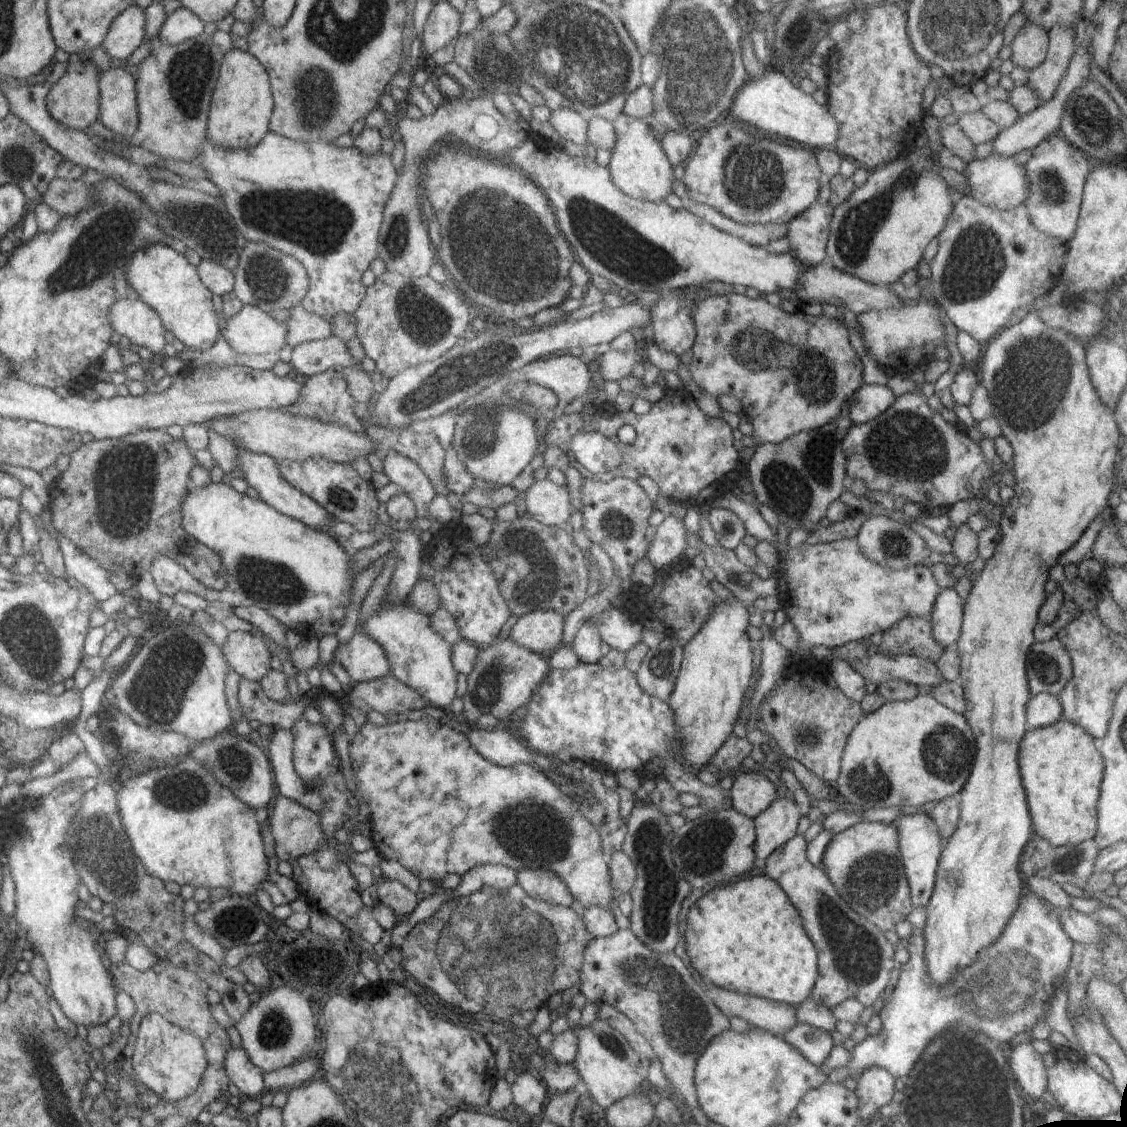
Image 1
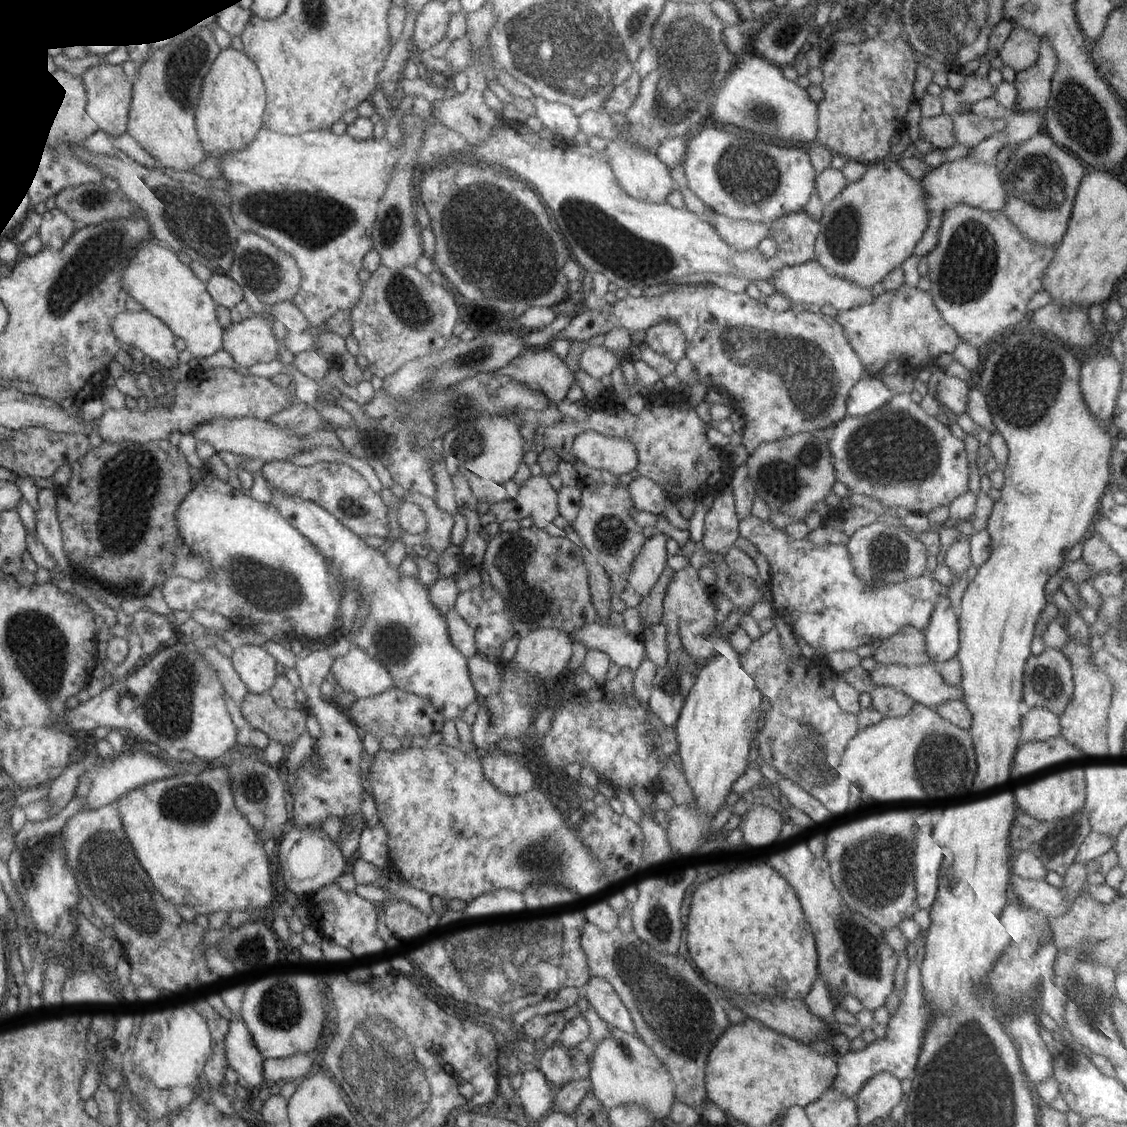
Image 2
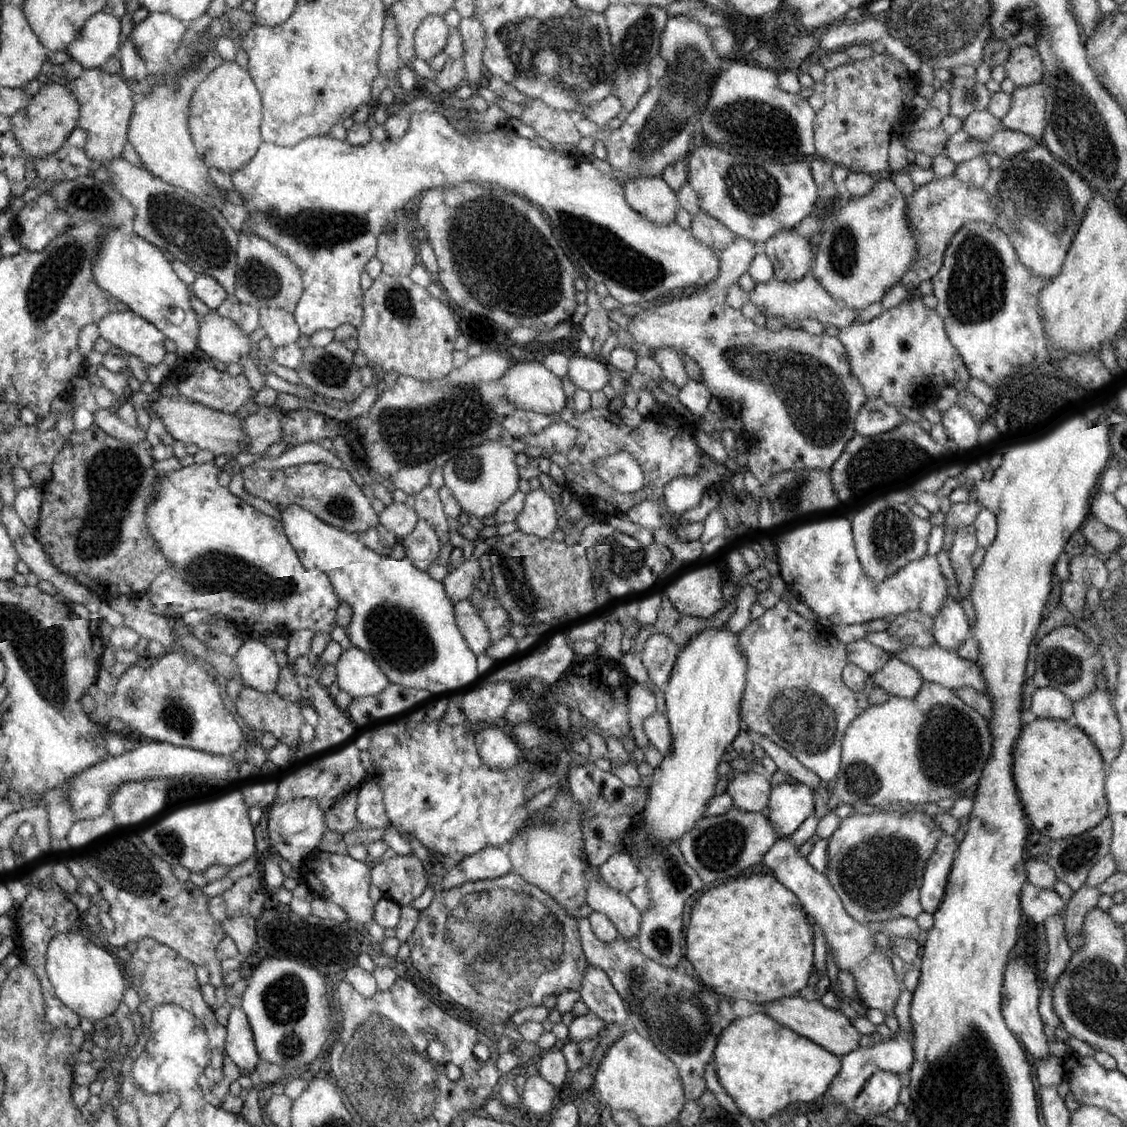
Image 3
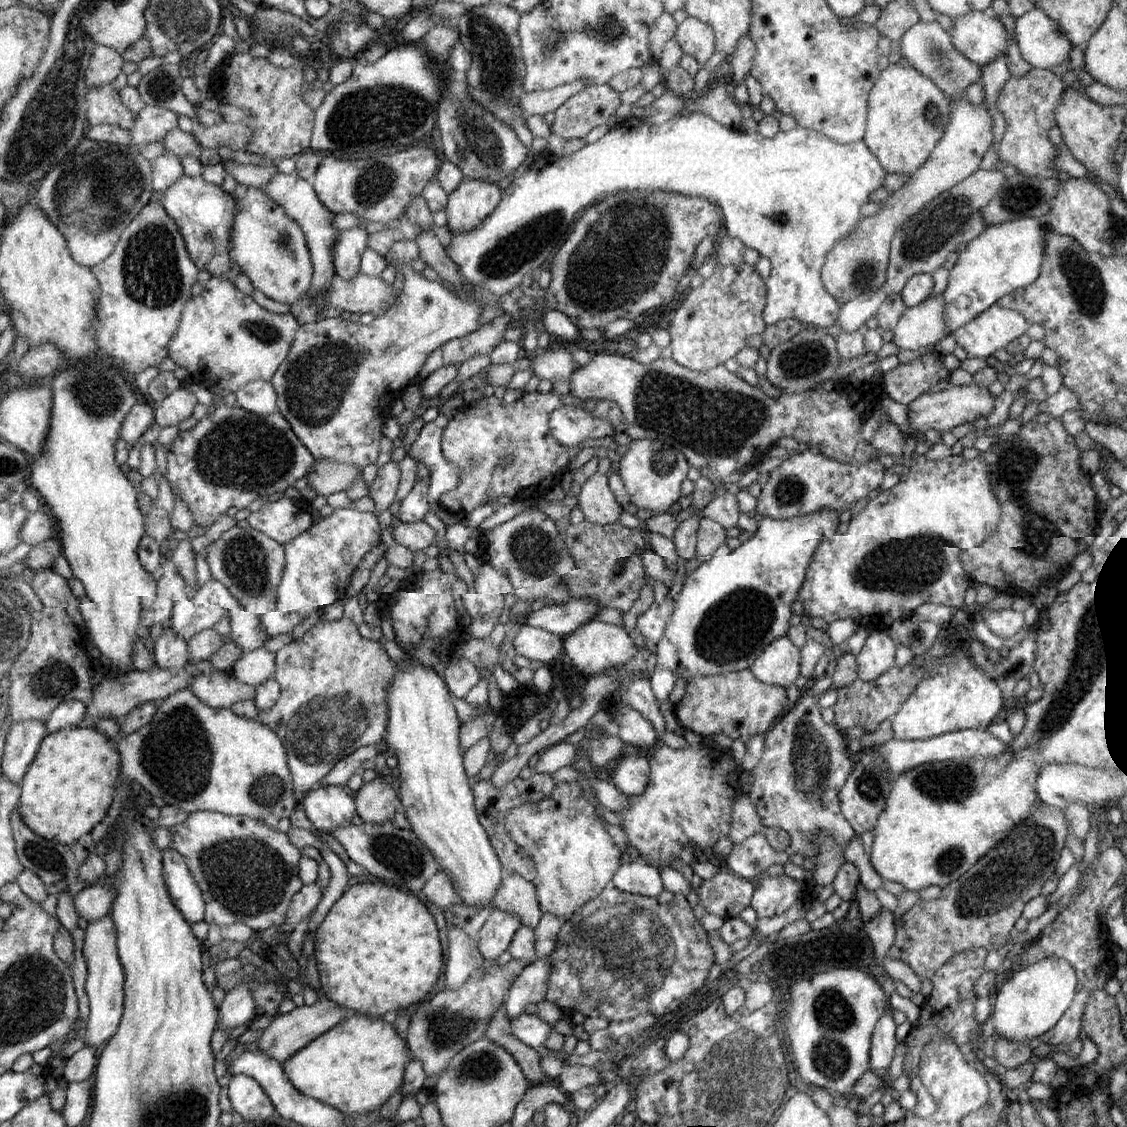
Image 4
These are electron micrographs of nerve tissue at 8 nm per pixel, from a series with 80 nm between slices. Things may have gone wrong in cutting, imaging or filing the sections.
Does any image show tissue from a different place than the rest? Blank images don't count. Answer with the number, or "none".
none

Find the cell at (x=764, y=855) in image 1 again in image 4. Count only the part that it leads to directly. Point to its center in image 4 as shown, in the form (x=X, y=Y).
(x=327, y=807)

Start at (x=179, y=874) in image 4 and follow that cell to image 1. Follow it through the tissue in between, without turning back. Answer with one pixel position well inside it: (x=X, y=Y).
(x=920, y=843)

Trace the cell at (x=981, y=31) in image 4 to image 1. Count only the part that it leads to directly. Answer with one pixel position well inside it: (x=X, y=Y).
(x=182, y=24)

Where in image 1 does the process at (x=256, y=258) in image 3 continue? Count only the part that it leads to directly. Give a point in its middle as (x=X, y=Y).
(x=266, y=277)

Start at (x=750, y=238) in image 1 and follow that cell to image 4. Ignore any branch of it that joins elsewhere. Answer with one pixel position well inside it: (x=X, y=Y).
(x=335, y=387)

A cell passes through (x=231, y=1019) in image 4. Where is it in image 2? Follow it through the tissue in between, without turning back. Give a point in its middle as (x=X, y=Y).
(x=852, y=954)

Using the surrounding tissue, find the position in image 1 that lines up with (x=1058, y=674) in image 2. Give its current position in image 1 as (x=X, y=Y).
(x=1062, y=664)

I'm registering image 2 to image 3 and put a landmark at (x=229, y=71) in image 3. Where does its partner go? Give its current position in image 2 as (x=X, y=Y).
(x=230, y=62)

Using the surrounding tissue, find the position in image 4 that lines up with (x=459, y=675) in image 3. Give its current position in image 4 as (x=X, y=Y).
(x=674, y=663)

